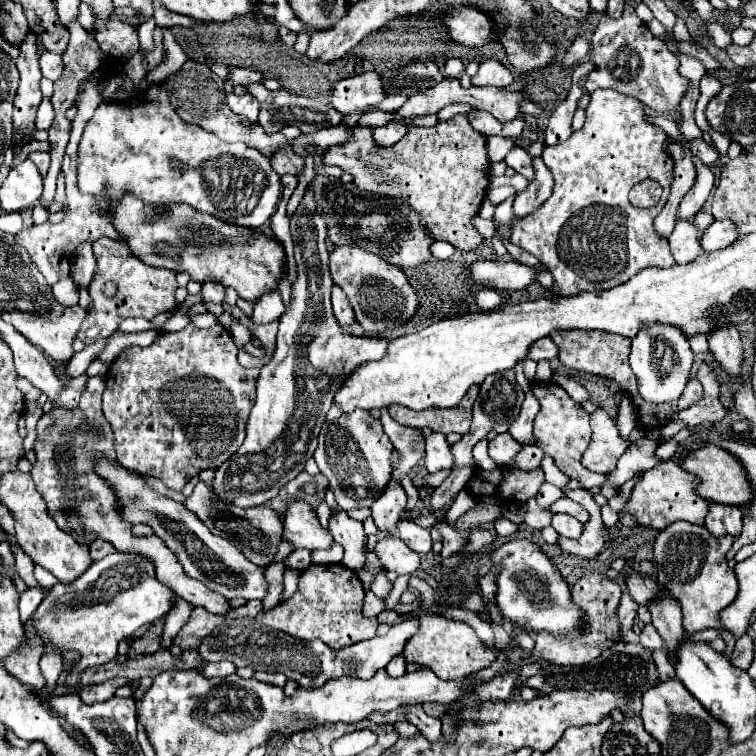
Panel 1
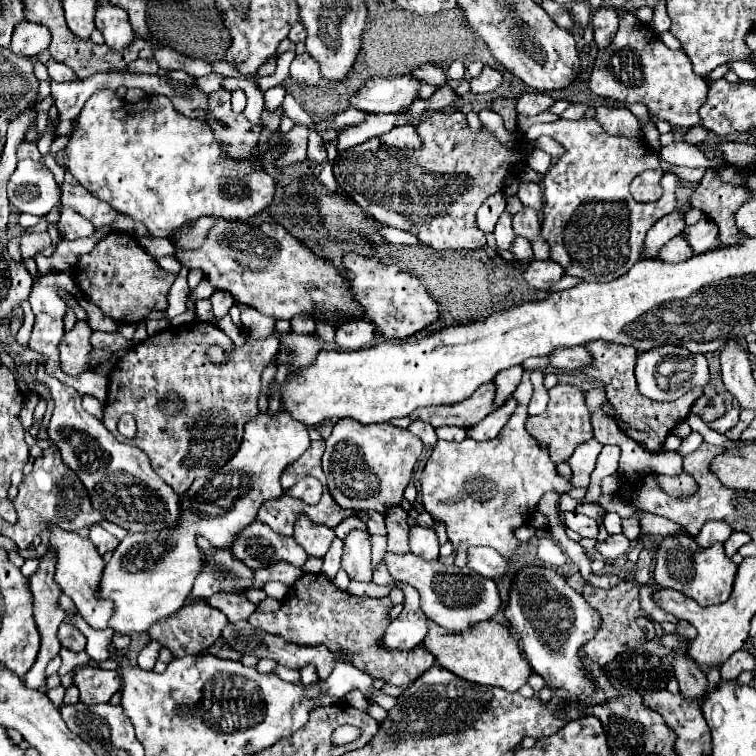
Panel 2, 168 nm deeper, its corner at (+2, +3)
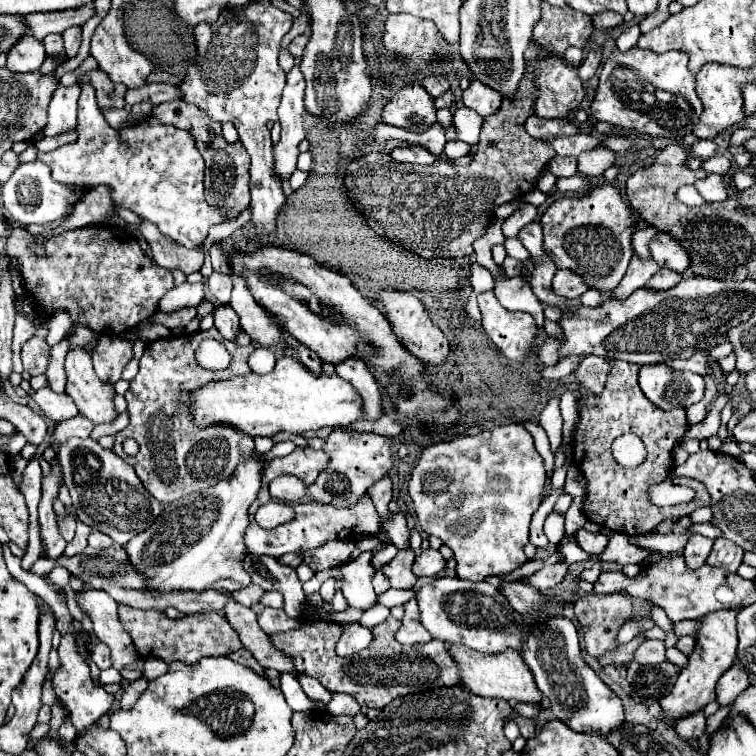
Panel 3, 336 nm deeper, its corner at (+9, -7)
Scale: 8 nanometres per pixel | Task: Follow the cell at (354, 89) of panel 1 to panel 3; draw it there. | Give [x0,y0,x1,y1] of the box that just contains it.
[382,84,436,134]

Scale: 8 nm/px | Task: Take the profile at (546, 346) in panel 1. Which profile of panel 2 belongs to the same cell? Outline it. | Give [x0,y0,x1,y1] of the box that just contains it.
[549,346,589,370]

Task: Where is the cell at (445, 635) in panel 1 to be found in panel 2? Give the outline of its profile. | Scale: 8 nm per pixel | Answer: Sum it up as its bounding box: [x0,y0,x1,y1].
[421,620,531,692]

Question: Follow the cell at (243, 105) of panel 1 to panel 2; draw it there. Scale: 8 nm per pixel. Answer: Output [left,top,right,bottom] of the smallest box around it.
[209,90,261,158]

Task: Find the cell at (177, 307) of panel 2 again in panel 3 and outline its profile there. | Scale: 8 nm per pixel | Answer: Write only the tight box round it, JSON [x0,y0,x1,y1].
[38,84,224,248]

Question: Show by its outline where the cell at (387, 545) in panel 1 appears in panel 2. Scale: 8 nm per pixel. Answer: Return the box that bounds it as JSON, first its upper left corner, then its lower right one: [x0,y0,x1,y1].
[385,554,501,632]

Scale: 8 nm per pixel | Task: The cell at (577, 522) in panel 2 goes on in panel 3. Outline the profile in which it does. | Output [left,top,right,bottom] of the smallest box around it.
[576,530,608,556]

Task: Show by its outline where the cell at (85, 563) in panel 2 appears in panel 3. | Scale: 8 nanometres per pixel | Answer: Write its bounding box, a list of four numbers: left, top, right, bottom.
[76,584,140,670]

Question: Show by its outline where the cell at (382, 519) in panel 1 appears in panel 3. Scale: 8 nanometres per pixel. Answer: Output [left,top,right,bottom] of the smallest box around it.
[384,550,416,590]

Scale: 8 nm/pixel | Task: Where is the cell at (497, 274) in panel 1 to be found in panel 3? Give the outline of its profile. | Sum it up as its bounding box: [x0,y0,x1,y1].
[552,270,590,298]

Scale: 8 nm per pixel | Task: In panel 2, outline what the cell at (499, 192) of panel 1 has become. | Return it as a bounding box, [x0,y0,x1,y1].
[477,192,507,232]

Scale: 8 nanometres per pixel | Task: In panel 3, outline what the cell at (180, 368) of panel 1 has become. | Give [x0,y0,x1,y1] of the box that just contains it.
[114,328,254,504]

